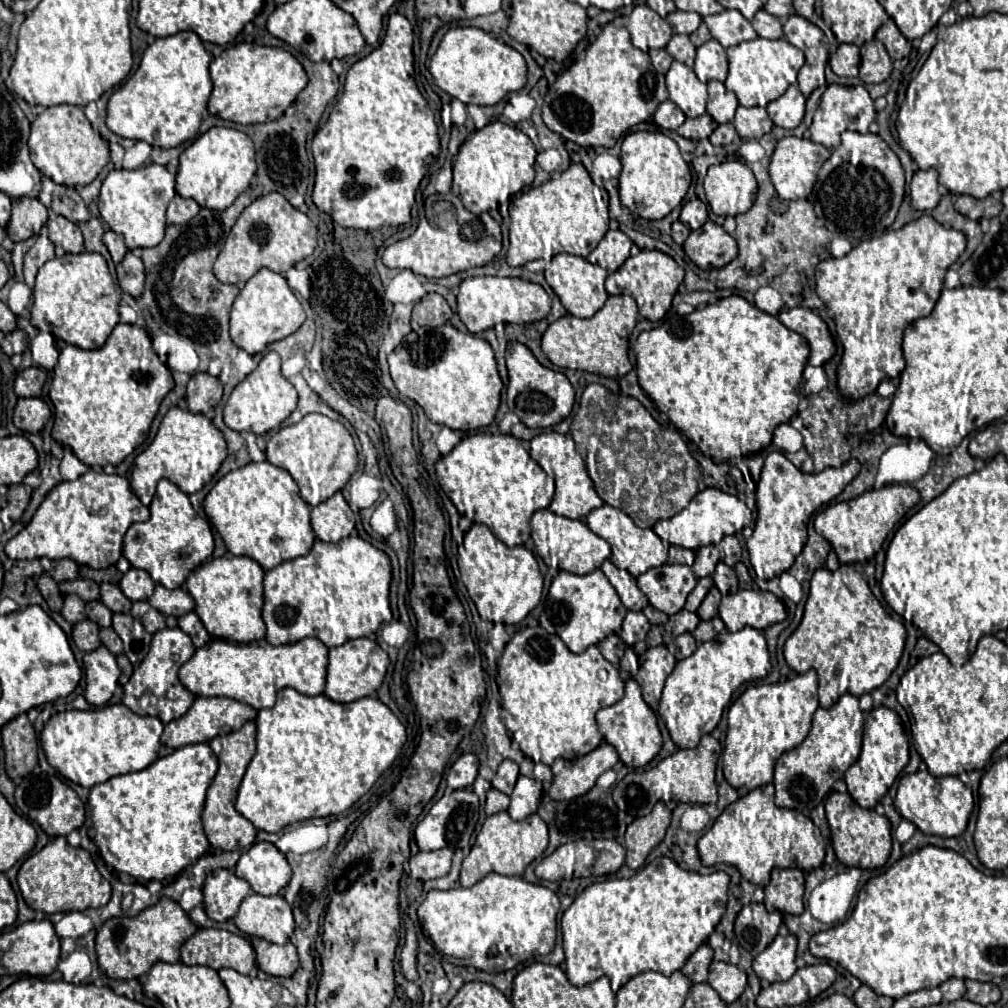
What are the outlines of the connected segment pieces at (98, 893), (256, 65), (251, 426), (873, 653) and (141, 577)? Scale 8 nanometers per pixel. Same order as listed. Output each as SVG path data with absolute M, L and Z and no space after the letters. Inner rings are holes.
M63 836L51 838L43 850L29 856L19 868L17 882L25 902L33 910L43 910L47 914L99 908L109 902L112 894L111 884L95 868L91 854L83 848L69 846Z
M249 42L223 50L211 62L209 72L213 82L209 112L239 124L257 124L279 118L295 102L297 94L307 86L307 74L291 52Z
M269 352L263 356L259 366L243 382L235 386L225 404L223 414L225 414L225 424L231 430L253 432L259 436L277 428L295 408L297 408L297 390L291 386L287 378L283 378L279 354Z
M841 564L835 572L827 568L815 570L811 578L811 590L805 604L805 614L799 624L799 628L787 638L785 642L785 660L787 664L803 674L809 668L815 668L819 674L819 704L823 708L833 706L841 694L849 692L855 696L861 696L865 692L871 692L879 688L891 672L897 668L899 658L903 654L905 646L905 626L897 620L893 620L885 608L879 604L879 600L869 590L869 584L865 582L863 574L859 574L851 564Z
M131 568L119 582L123 594L131 600L131 602L137 602L137 600L147 600L151 594L153 594L153 588L155 588L155 582L153 578L145 572L145 570L139 570L139 568Z

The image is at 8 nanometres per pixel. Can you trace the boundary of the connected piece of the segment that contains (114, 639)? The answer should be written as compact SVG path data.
M101 628L99 636L101 636L101 642L111 650L111 654L119 656L123 652L123 642L121 642L121 638L117 636L117 632L113 628Z

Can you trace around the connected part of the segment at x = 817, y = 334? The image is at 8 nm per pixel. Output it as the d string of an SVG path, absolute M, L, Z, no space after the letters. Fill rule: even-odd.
M785 308L777 316L789 330L807 338L811 346L809 364L823 366L835 354L835 340L819 314L809 308Z

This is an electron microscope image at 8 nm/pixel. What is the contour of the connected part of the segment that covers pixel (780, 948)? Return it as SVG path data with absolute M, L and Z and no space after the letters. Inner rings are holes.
M779 934L771 942L771 946L767 946L753 960L755 974L767 984L789 980L797 970L797 966L795 966L795 950L797 950L797 938L793 934L787 934L787 936Z

